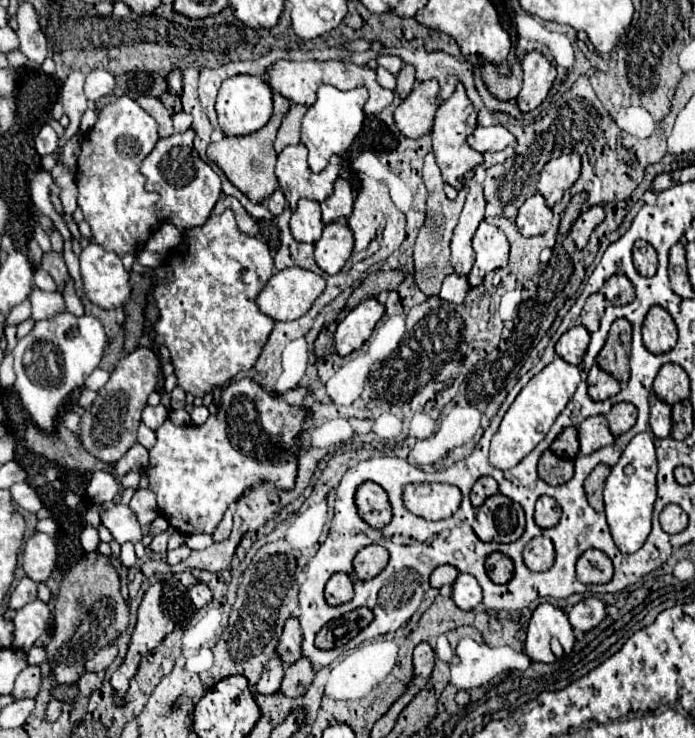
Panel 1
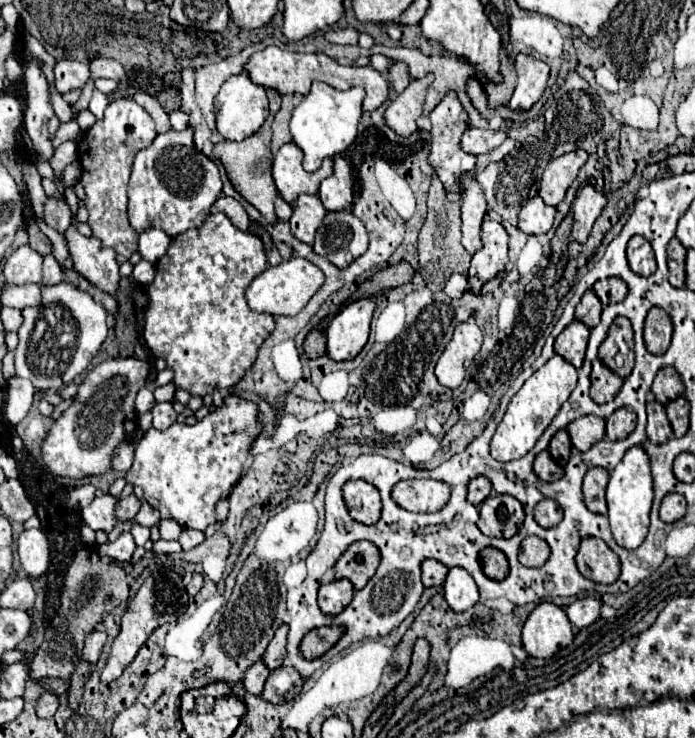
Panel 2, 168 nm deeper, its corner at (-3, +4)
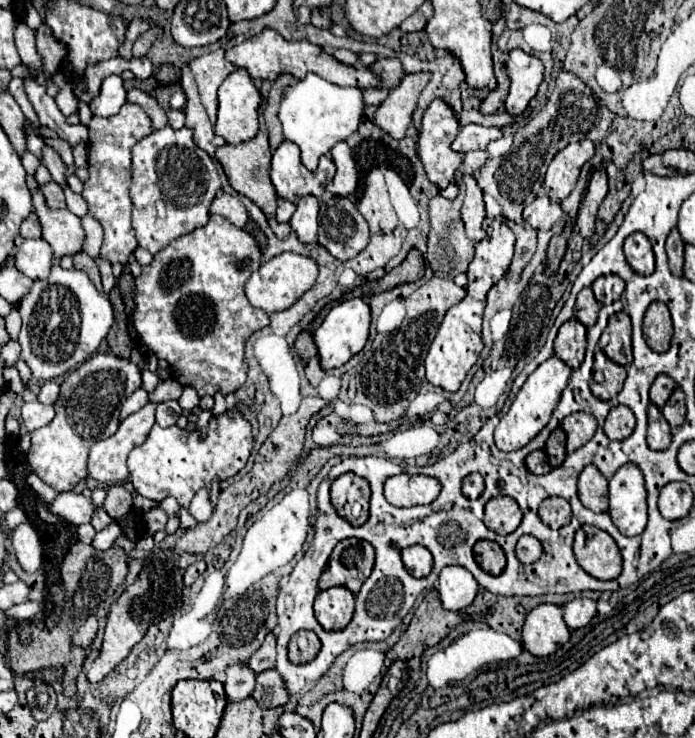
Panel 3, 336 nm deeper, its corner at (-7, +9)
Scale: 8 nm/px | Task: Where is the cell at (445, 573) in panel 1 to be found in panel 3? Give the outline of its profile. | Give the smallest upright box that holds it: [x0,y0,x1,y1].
[402,545,432,577]

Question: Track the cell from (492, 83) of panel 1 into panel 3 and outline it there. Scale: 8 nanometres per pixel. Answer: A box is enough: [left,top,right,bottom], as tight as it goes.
[480,49,510,115]

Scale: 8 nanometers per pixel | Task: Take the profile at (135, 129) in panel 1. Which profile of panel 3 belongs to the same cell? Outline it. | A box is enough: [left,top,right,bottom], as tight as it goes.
[82,103,152,265]

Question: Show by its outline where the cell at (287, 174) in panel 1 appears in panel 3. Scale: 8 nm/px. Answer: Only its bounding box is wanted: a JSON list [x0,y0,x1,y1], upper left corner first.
[272,141,336,205]

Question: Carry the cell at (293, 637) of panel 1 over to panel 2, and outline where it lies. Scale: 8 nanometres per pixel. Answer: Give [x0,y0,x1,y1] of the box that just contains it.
[264,624,288,670]

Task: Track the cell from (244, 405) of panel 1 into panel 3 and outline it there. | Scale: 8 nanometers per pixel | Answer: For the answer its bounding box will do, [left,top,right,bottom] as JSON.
[128,409,252,509]

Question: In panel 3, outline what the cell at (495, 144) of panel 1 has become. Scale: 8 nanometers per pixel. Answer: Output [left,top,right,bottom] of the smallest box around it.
[452,125,502,153]

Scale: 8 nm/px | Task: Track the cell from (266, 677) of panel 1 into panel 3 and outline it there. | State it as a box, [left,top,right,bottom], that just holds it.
[224,663,256,701]

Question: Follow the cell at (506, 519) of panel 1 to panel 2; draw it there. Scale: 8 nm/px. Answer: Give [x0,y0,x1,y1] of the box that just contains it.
[478,494,524,538]

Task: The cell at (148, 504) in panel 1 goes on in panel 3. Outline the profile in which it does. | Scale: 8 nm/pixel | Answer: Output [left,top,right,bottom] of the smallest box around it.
[104,485,132,519]

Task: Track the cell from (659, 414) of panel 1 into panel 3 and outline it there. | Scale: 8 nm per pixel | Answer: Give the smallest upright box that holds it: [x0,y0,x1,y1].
[646,405,672,451]

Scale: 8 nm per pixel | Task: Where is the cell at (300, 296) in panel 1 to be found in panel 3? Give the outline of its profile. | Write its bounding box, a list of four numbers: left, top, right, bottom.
[244,253,318,313]

